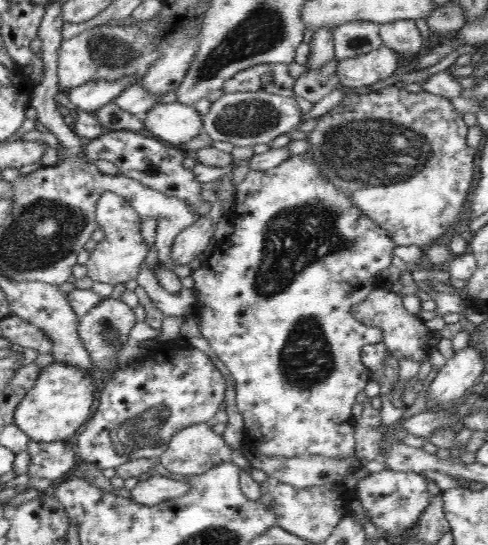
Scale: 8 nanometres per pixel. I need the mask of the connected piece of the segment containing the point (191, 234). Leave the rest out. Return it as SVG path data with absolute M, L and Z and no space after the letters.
M200 216L189 227L176 235L170 261L174 265L188 265L195 259L195 256L207 249L215 230L216 225L213 226L211 218Z

